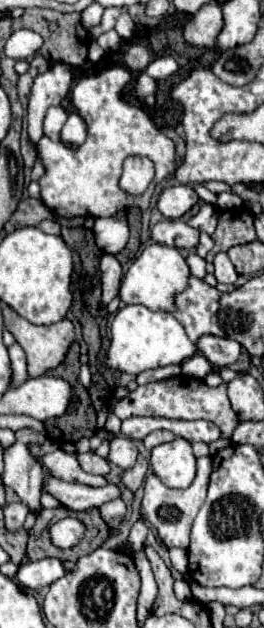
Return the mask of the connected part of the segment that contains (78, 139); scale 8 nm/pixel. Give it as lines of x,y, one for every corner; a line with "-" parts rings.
71,112
63,130
61,130
61,138
63,142
71,142
71,144
83,144
87,136
87,126
83,122
83,118
77,112

